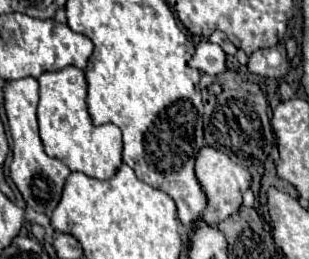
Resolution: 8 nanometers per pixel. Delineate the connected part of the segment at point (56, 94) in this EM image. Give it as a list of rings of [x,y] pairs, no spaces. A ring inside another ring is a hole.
[[[67,66],[57,72],[43,72],[39,78],[39,134],[47,156],[61,160],[75,172],[83,172],[97,180],[109,180],[113,172],[121,166],[121,130],[115,124],[93,126],[87,114],[87,82],[85,72]]]

